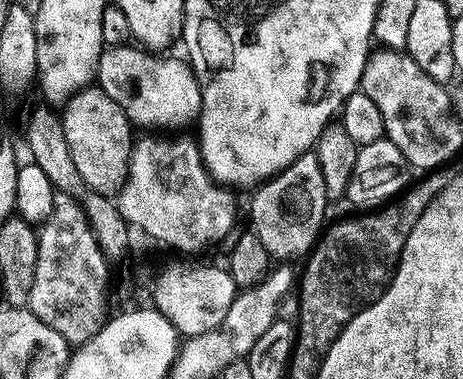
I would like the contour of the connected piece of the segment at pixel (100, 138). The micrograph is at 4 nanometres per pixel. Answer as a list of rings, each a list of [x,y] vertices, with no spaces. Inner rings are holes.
[[[93,83],[64,102],[60,122],[66,131],[70,157],[74,159],[78,173],[89,188],[109,195],[121,189],[130,167],[134,140],[134,126],[124,114],[124,108],[100,88],[99,84]]]

